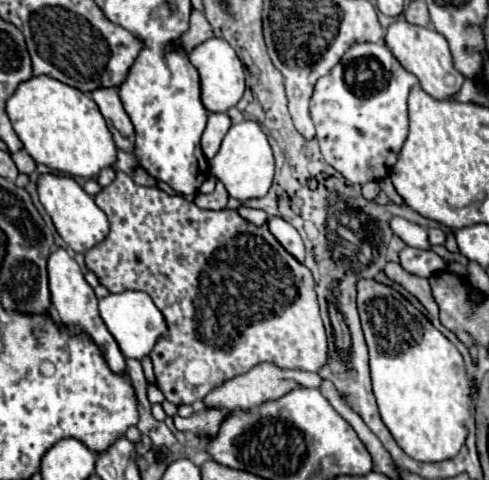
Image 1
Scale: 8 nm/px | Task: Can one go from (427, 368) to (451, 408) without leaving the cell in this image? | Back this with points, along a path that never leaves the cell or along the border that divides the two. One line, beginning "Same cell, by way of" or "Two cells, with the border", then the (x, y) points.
Same cell, by way of (434, 392)

